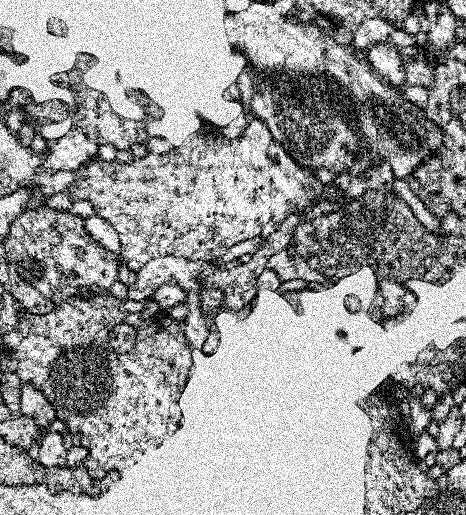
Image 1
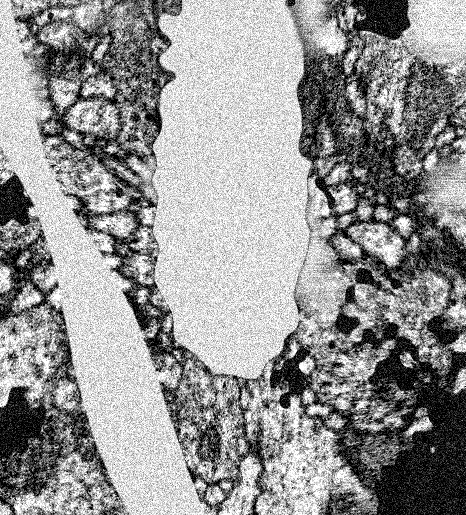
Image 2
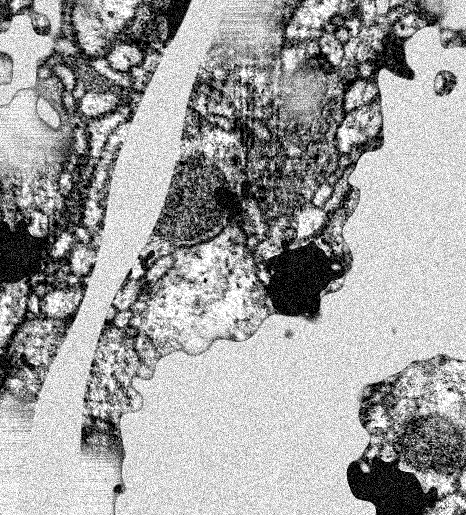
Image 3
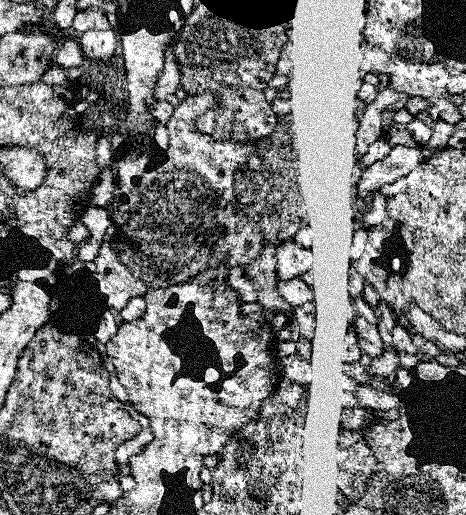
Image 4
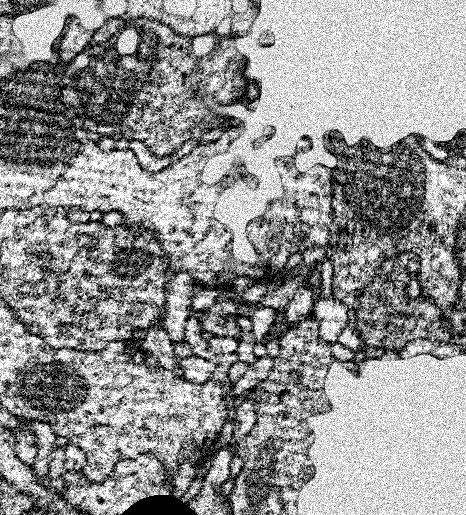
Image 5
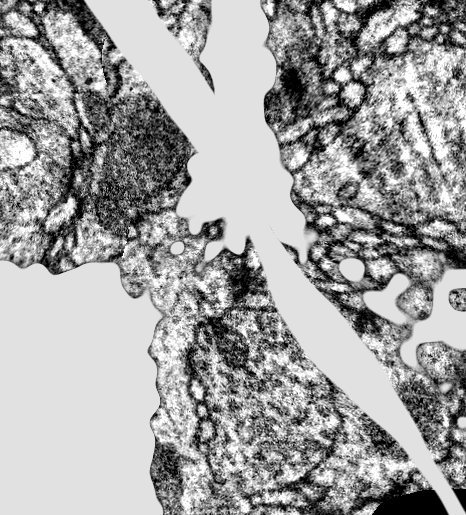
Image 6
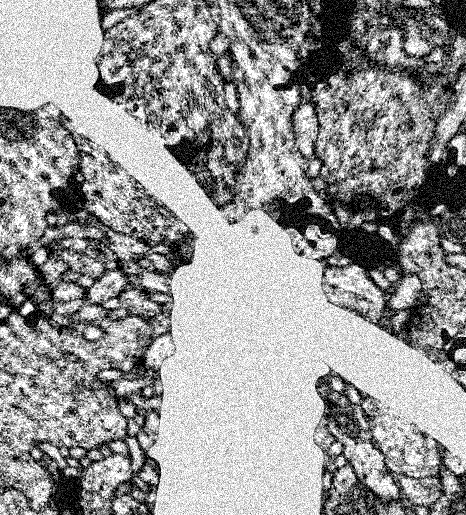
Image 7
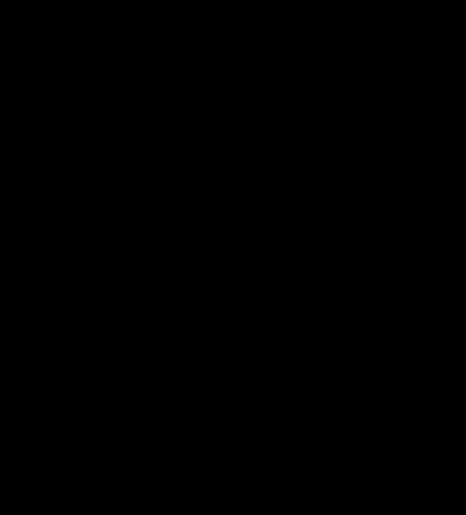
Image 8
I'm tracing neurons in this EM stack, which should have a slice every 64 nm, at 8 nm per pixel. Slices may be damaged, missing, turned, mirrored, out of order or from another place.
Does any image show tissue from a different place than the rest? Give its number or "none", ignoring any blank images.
none

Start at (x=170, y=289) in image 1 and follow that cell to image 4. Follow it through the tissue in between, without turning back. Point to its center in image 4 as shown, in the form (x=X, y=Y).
(x=349, y=350)

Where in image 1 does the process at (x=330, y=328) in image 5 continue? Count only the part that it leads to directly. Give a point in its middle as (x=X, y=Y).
(x=283, y=266)

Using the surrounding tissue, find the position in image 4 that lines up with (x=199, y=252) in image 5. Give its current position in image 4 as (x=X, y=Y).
(x=239, y=390)

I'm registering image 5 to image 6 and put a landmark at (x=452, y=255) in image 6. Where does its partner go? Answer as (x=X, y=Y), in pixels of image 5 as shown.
(x=215, y=437)

